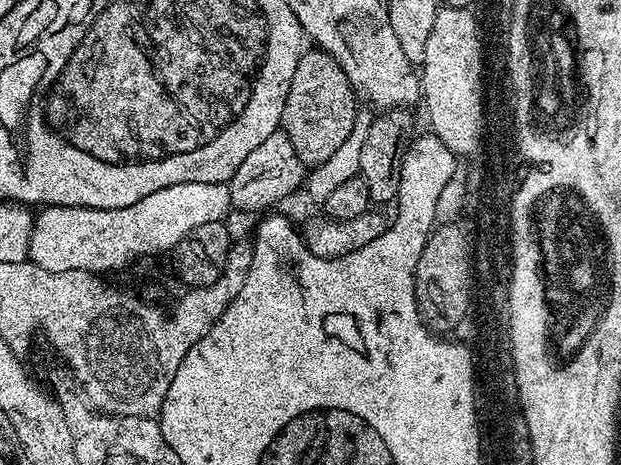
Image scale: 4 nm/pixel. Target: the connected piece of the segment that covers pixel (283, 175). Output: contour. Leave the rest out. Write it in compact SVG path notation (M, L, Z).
M278 130L274 134L270 134L270 138L265 138L265 140L262 141L262 143L254 149L254 151L251 152L251 154L244 159L242 162L242 166L238 166L238 170L235 172L234 175L232 175L231 181L228 184L228 189L230 190L230 198L232 199L232 208L235 209L235 211L240 212L260 212L263 213L265 210L263 208L268 208L271 206L271 204L276 204L279 202L279 200L284 200L287 198L288 195L291 194L292 191L295 190L296 187L303 185L306 180L306 169L304 164L301 162L301 160L298 158L298 154L294 154L294 145L290 142L290 138L286 138L286 134L283 132L283 130Z

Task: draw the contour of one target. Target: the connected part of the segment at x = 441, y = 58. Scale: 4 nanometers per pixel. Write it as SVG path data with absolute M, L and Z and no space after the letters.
M443 6L437 7L436 17L434 18L434 27L430 30L430 39L426 42L426 54L418 68L420 78L420 91L422 93L422 108L428 111L428 120L432 123L431 131L439 137L440 141L450 149L457 158L465 158L469 152L473 152L472 148L476 148L476 139L479 136L480 130L480 54L479 45L476 42L478 37L478 22L474 22L476 12L468 8L446 8Z

